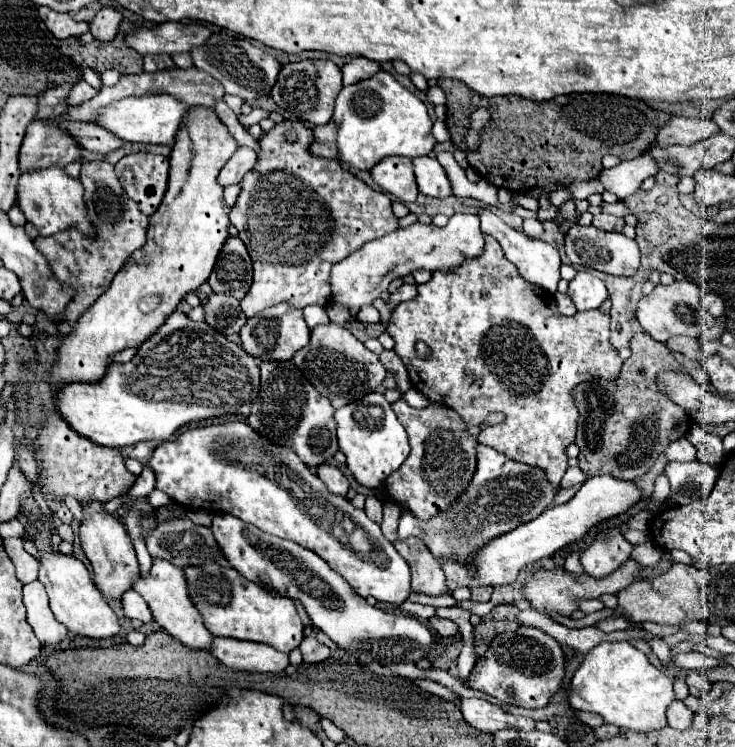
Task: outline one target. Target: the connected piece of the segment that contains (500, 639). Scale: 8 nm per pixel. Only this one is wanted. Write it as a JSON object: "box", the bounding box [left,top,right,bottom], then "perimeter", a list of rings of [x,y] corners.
{"box":[467,627,565,709],"perimeter":[[[519,627],[517,631],[507,631],[497,635],[485,657],[473,667],[467,685],[479,689],[487,695],[497,697],[503,703],[519,705],[525,709],[545,707],[551,697],[561,689],[565,677],[565,655],[561,645],[547,633],[535,627]]]}

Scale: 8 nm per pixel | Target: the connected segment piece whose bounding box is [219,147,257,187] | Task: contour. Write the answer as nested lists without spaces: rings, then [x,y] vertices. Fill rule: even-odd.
[[[237,147],[233,157],[221,169],[219,183],[223,187],[227,187],[231,183],[239,183],[243,179],[243,175],[253,169],[255,163],[257,163],[257,155],[255,155],[253,149],[249,149],[249,147]]]

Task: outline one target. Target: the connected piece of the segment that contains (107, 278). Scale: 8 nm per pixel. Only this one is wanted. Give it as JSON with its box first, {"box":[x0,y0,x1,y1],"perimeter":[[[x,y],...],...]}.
{"box":[35,161,149,323],"perimeter":[[[87,161],[81,167],[79,179],[85,187],[83,201],[87,207],[87,215],[95,227],[95,235],[87,237],[75,227],[69,227],[51,237],[35,239],[37,251],[41,251],[41,255],[47,259],[57,281],[75,291],[73,299],[67,303],[65,313],[61,317],[67,323],[75,323],[97,301],[97,297],[111,285],[119,267],[129,259],[129,255],[137,247],[145,243],[145,231],[149,225],[149,217],[143,215],[137,203],[133,203],[121,189],[121,183],[111,163]]]}

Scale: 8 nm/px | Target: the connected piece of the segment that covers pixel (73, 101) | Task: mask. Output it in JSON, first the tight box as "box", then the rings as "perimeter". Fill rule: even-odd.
{"box":[65,81,97,107],"perimeter":[[[79,81],[79,83],[75,83],[75,85],[71,87],[71,91],[69,91],[67,99],[65,99],[65,105],[69,105],[69,107],[71,107],[71,105],[79,105],[79,103],[91,99],[95,93],[97,93],[97,91],[95,91],[87,81]]]}

